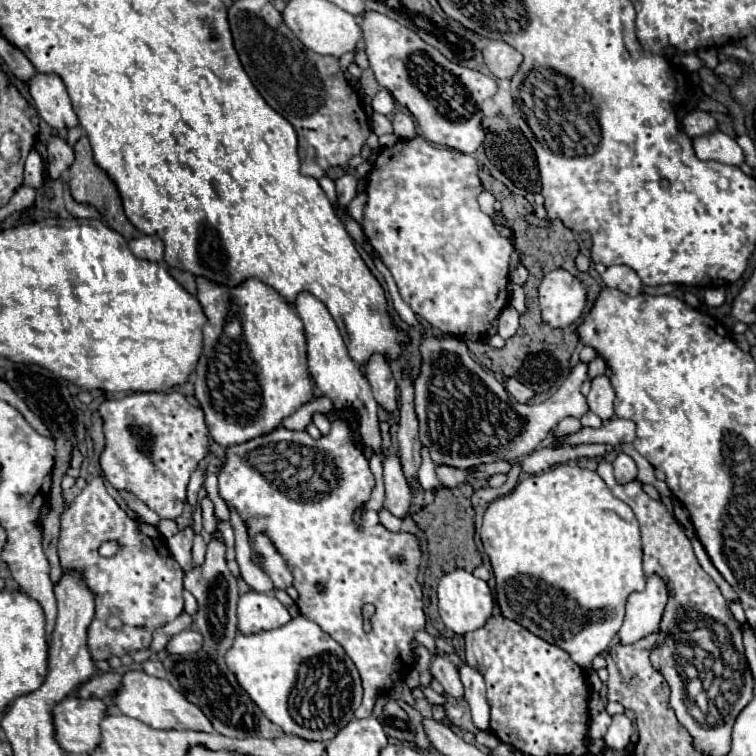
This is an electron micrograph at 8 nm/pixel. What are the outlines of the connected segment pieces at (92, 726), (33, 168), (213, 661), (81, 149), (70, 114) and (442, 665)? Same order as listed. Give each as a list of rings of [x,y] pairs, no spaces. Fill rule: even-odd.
[[[68,696],[64,698],[60,704],[56,704],[52,708],[52,720],[54,720],[54,738],[60,744],[62,750],[66,752],[74,752],[74,754],[90,754],[96,750],[98,742],[100,742],[100,720],[104,718],[104,704],[102,700],[96,698],[76,698],[76,696]]]
[[[36,148],[30,150],[24,166],[24,186],[38,190],[44,184],[44,162]]]
[[[216,530],[210,536],[206,560],[202,566],[194,568],[184,576],[184,588],[190,590],[198,598],[198,630],[204,636],[202,650],[186,656],[172,656],[168,654],[162,664],[166,668],[166,680],[192,704],[196,704],[206,718],[212,722],[214,730],[228,738],[248,738],[248,736],[262,736],[262,738],[276,738],[282,734],[282,728],[270,722],[262,710],[250,700],[250,696],[238,686],[234,674],[230,674],[224,654],[232,646],[234,634],[238,630],[236,618],[236,602],[238,602],[238,582],[226,566],[226,544],[222,532]]]
[[[82,136],[76,146],[74,146],[74,152],[76,152],[76,160],[74,164],[70,166],[70,190],[72,190],[72,196],[76,202],[88,202],[92,204],[102,216],[104,220],[108,222],[110,228],[114,228],[116,232],[120,232],[126,240],[130,238],[138,238],[140,232],[132,226],[132,222],[126,218],[124,214],[124,208],[122,208],[122,200],[120,200],[120,194],[118,194],[118,188],[116,184],[110,180],[110,176],[100,168],[96,166],[96,162],[92,160],[92,148],[90,148],[90,142],[86,136]]]
[[[36,72],[28,80],[28,92],[38,114],[52,128],[74,128],[78,126],[78,118],[70,104],[66,86],[58,74],[42,74]]]
[[[434,654],[432,656],[432,676],[444,686],[448,696],[454,696],[454,698],[464,696],[464,686],[460,682],[458,668],[448,660],[446,654]]]

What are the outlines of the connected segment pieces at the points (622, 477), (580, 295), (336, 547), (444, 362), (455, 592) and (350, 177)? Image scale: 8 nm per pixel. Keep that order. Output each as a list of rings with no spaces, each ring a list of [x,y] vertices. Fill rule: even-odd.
[[[618,454],[612,462],[612,468],[614,468],[614,478],[618,484],[628,484],[632,480],[636,480],[636,462],[626,456],[626,454]]]
[[[552,270],[540,284],[540,310],[544,322],[564,328],[580,320],[586,306],[586,290],[566,270]]]
[[[338,418],[332,422],[330,434],[318,440],[312,440],[308,432],[290,432],[286,428],[278,428],[244,444],[228,446],[224,466],[218,472],[218,490],[220,498],[226,500],[226,504],[244,520],[250,540],[262,532],[270,538],[270,542],[274,542],[274,548],[286,560],[286,566],[294,576],[294,588],[300,594],[300,612],[316,622],[330,638],[334,638],[356,664],[364,688],[364,698],[356,710],[356,718],[368,718],[382,690],[390,690],[392,684],[404,678],[404,674],[408,674],[414,666],[410,642],[414,640],[414,632],[425,629],[426,615],[422,612],[422,588],[416,582],[422,558],[418,540],[406,532],[388,532],[378,522],[378,514],[374,510],[364,510],[362,522],[354,522],[354,512],[370,498],[374,476],[352,430],[354,428],[346,420]],[[296,468],[308,468],[308,474],[312,474],[308,482],[304,474],[296,484]],[[318,582],[326,584],[324,592],[316,590]],[[364,604],[376,606],[372,630],[368,634],[362,630]]]
[[[424,338],[420,344],[422,352],[422,372],[416,380],[416,394],[414,394],[414,410],[420,424],[420,442],[424,448],[430,450],[430,458],[436,466],[452,466],[460,470],[476,468],[478,464],[496,462],[496,460],[516,460],[528,456],[538,448],[538,444],[552,432],[562,418],[574,416],[580,418],[588,412],[586,398],[580,392],[582,382],[588,378],[588,366],[578,364],[570,376],[564,380],[556,394],[550,400],[540,404],[518,404],[514,402],[504,386],[494,378],[492,372],[486,372],[480,364],[476,364],[464,340],[460,338]]]
[[[454,570],[438,582],[438,612],[446,628],[450,628],[456,634],[466,634],[472,630],[478,630],[486,624],[486,620],[492,616],[494,610],[494,598],[488,588],[488,584],[480,578],[474,578],[466,570]]]
[[[344,174],[342,178],[336,180],[336,192],[338,192],[338,202],[340,206],[348,206],[350,200],[356,196],[356,186],[358,186],[360,178],[354,174]]]

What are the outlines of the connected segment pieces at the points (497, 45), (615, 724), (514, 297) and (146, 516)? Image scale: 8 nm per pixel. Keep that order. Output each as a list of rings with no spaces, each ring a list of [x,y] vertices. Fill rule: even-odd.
[[[492,40],[484,48],[484,64],[496,78],[512,78],[522,64],[522,54],[502,40]]]
[[[614,714],[612,716],[612,724],[604,736],[608,748],[612,750],[624,750],[630,742],[632,736],[632,722],[626,714]]]
[[[508,280],[506,290],[508,290],[508,296],[510,296],[510,306],[514,306],[520,314],[524,314],[524,312],[526,312],[526,304],[524,304],[526,296],[524,296],[522,286],[518,286],[518,284],[514,284],[512,280]]]
[[[122,490],[120,492],[122,494],[122,498],[126,500],[126,504],[146,522],[146,524],[152,524],[152,526],[156,526],[158,522],[160,522],[160,518],[158,518],[158,514],[156,512],[152,512],[142,500],[138,500],[134,494],[130,494],[130,492],[126,492],[126,490]]]

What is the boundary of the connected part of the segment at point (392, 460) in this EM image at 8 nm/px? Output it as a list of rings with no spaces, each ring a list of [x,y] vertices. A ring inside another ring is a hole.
[[[390,456],[384,460],[384,486],[386,486],[384,508],[390,510],[396,518],[404,518],[410,510],[412,494],[410,488],[406,486],[406,478],[402,474],[398,456]]]

